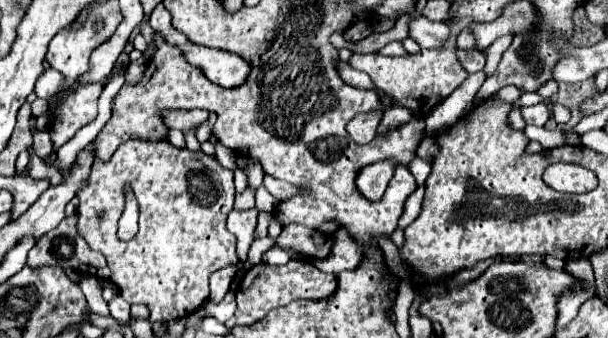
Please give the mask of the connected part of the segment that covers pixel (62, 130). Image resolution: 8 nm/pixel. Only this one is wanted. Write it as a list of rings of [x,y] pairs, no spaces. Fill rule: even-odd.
[[[105,81],[79,85],[77,91],[71,93],[59,109],[55,109],[55,115],[51,121],[51,139],[55,149],[67,143],[77,133],[79,127],[87,125],[97,117],[97,99],[101,95],[103,85]]]

